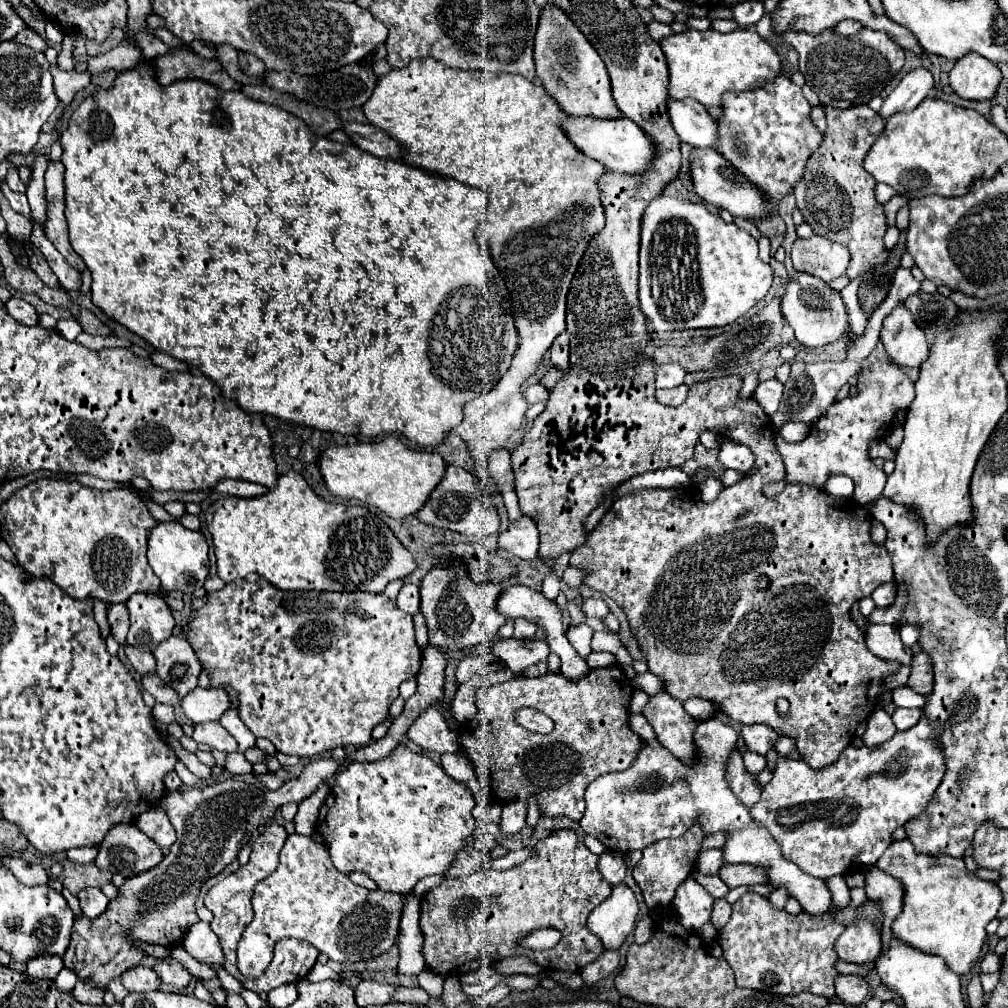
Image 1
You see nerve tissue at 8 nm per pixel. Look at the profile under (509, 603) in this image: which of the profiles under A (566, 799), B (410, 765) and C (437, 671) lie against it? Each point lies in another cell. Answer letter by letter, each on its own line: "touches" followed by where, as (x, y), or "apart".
A: touches (572, 678)
B: apart
C: apart

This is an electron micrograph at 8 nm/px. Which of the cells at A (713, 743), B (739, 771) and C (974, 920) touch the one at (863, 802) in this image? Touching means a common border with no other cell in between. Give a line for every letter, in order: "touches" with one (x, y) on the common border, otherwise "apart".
A: touches (781, 849)
B: touches (759, 799)
C: touches (883, 853)

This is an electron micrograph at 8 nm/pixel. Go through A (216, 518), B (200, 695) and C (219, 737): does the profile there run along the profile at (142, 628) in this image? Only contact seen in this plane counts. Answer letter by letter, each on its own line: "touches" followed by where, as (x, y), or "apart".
A: apart
B: apart
C: apart

